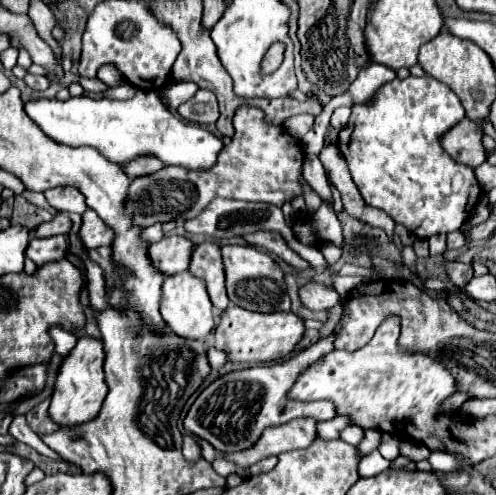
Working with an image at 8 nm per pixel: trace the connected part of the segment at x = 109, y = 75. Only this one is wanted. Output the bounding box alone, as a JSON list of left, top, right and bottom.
[98,65,124,87]

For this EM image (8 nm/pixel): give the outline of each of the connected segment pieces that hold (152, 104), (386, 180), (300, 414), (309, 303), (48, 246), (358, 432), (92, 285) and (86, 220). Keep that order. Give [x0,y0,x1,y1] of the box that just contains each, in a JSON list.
[[24,89,224,171],[338,77,480,239],[184,337,336,451],[298,281,338,311],[26,235,68,267],[340,425,364,445],[80,251,104,311],[80,209,114,249]]

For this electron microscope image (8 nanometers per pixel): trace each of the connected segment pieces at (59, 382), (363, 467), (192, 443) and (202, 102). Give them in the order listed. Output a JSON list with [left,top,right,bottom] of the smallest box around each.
[[48,337,108,427],[358,451,392,477],[182,435,202,463],[178,89,218,125]]

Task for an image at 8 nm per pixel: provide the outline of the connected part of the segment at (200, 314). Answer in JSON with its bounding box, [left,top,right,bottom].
[160,271,214,339]

